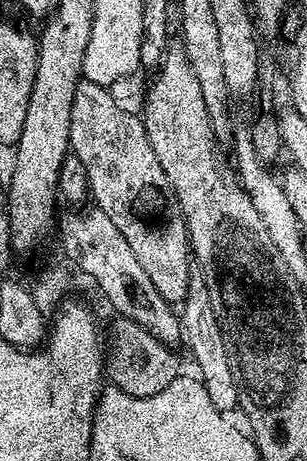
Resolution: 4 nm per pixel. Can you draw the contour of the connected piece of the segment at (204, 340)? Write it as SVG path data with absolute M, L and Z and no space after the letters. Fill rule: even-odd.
M196 271L193 272L192 277L188 280L188 294L184 296L183 302L182 302L182 341L183 344L188 344L188 349L190 352L192 352L192 357L194 360L196 360L196 365L198 368L200 368L200 373L198 372L199 380L203 381L204 386L206 387L206 391L210 395L210 403L214 403L214 407L218 407L218 411L220 413L223 413L225 415L231 414L231 409L234 410L237 408L238 405L238 386L236 384L236 376L234 375L234 371L232 370L232 365L228 361L228 352L226 351L226 343L222 339L222 331L218 327L218 319L214 315L214 307L210 303L210 295L208 294L208 288L206 287L206 283L204 282L204 274Z

